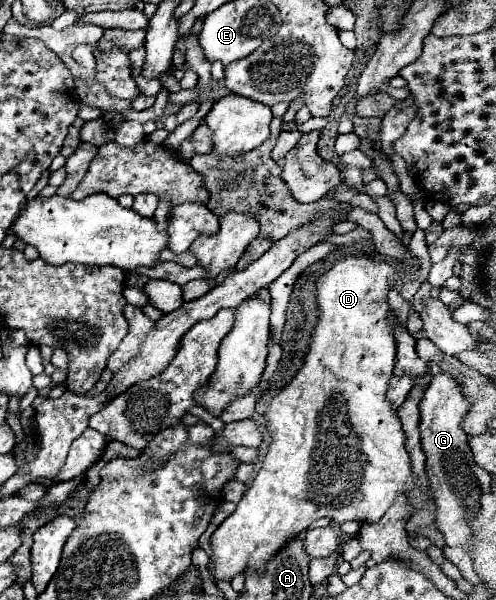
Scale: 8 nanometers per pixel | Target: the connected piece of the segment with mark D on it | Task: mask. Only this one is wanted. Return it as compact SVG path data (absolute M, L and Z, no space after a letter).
M348 253L348 255L342 255L340 261L334 263L334 267L326 273L322 273L316 281L316 297L318 297L318 307L320 307L320 319L318 319L318 325L314 327L314 333L312 333L312 341L310 341L310 351L304 359L304 367L296 373L296 377L290 381L290 385L286 385L268 405L268 411L266 411L266 419L268 419L268 431L272 433L272 443L268 447L268 453L262 461L262 467L260 471L256 473L254 481L250 483L246 495L242 497L242 501L238 503L236 511L212 533L212 557L210 557L210 563L208 563L208 573L212 575L214 583L216 581L232 581L234 575L238 573L244 573L246 569L252 569L256 573L262 573L266 569L266 563L280 551L286 547L286 543L294 537L298 537L300 533L304 533L316 519L320 517L328 517L328 519L334 519L334 523L342 525L344 521L378 521L388 509L390 509L390 503L396 499L396 495L400 493L406 493L408 499L412 501L414 505L414 513L420 511L424 507L424 495L422 491L414 485L414 475L412 475L412 469L410 469L410 457L404 449L404 431L402 431L402 423L400 419L396 417L394 409L390 407L390 403L386 401L386 389L388 389L388 381L392 377L392 371L394 371L394 365L396 365L396 339L394 339L394 331L388 327L388 321L386 321L386 313L390 311L388 303L386 303L386 295L392 287L398 287L402 279L402 269L398 263L386 263L386 261L378 261L378 259L368 259L360 253Z

